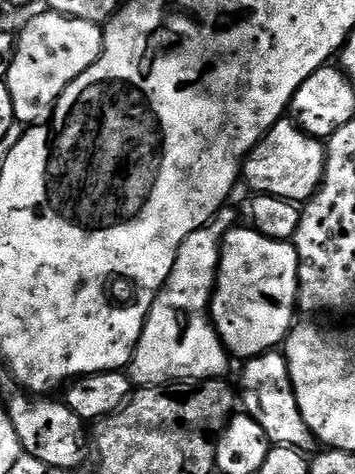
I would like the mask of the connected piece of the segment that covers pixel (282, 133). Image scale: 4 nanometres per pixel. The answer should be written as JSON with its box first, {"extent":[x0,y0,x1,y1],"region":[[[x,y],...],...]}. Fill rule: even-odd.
{"extent":[241,117,326,205],"region":[[[283,117],[277,125],[262,139],[261,143],[250,151],[242,165],[241,178],[251,187],[251,192],[263,195],[275,195],[281,199],[290,199],[292,202],[302,205],[307,199],[313,199],[318,188],[322,186],[322,179],[326,176],[326,143],[313,135],[306,134],[293,118]]]}

